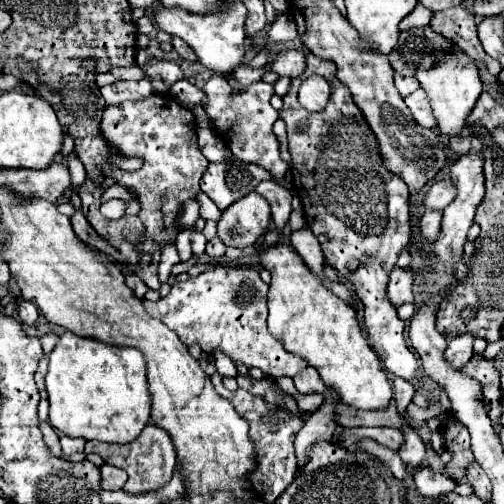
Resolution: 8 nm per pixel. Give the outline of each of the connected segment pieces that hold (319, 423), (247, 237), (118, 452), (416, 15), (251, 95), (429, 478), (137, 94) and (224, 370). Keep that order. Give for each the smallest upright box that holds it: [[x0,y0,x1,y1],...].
[[296,403,336,469],[218,191,272,247],[86,423,176,495],[400,5,432,29],[202,73,288,183],[414,465,456,501],[100,75,154,105],[214,351,238,377]]

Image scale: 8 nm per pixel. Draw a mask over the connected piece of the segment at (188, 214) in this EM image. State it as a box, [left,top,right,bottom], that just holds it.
[178,201,200,229]

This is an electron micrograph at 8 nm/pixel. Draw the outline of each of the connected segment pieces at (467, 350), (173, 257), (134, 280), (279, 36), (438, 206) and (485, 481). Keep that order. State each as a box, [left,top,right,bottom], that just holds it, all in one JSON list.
[[444,335,474,369],[158,245,180,281],[126,273,148,299],[268,13,296,41],[422,179,456,211],[466,463,492,503]]

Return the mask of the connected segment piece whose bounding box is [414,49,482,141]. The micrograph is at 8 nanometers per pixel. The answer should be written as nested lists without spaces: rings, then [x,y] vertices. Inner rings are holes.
[[[460,49],[456,55],[450,55],[446,59],[442,59],[440,63],[436,63],[430,71],[416,71],[414,75],[420,83],[420,87],[426,91],[432,113],[438,121],[438,125],[434,127],[436,133],[444,139],[450,141],[454,137],[462,137],[464,133],[464,121],[468,119],[468,115],[472,113],[480,93],[482,93],[482,81],[478,77],[478,69],[474,65],[472,59],[468,59]]]

